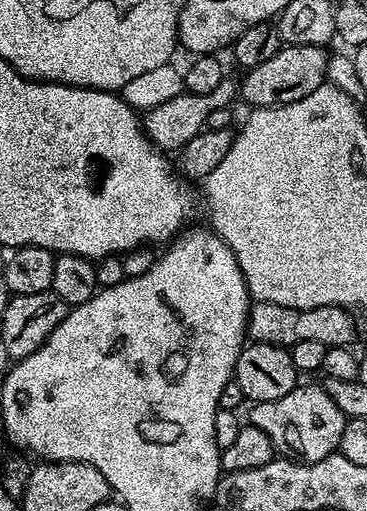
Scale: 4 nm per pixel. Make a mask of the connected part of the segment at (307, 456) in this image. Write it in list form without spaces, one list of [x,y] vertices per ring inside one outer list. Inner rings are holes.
[[[298,384],[286,396],[278,400],[266,400],[251,407],[247,421],[262,428],[274,444],[277,452],[283,452],[301,462],[317,462],[340,449],[345,417],[343,412],[330,400],[323,385],[304,386]]]

